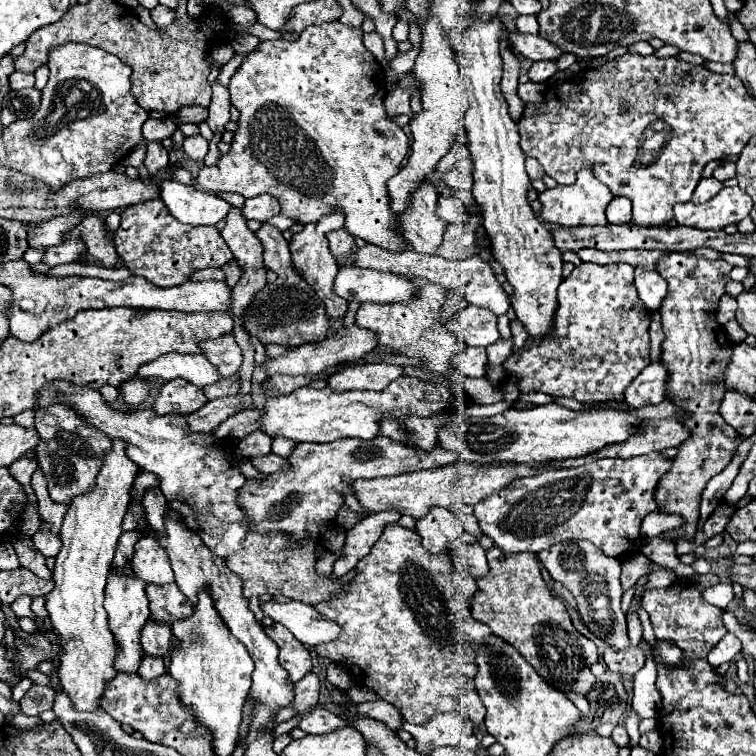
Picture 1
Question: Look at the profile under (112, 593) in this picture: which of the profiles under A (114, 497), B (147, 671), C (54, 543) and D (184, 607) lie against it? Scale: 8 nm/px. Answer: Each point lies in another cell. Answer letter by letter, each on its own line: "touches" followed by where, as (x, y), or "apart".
A: touches (107, 621)
B: touches (140, 664)
C: apart
D: touches (148, 601)

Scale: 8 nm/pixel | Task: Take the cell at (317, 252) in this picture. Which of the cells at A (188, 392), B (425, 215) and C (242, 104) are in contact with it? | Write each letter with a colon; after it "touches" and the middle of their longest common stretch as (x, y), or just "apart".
A: apart
B: apart
C: touches (327, 213)

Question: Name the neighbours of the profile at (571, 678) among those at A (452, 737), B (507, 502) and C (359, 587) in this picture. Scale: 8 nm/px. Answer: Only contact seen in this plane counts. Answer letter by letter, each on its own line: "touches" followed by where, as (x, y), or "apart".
A: apart
B: touches (514, 552)
C: touches (471, 613)

